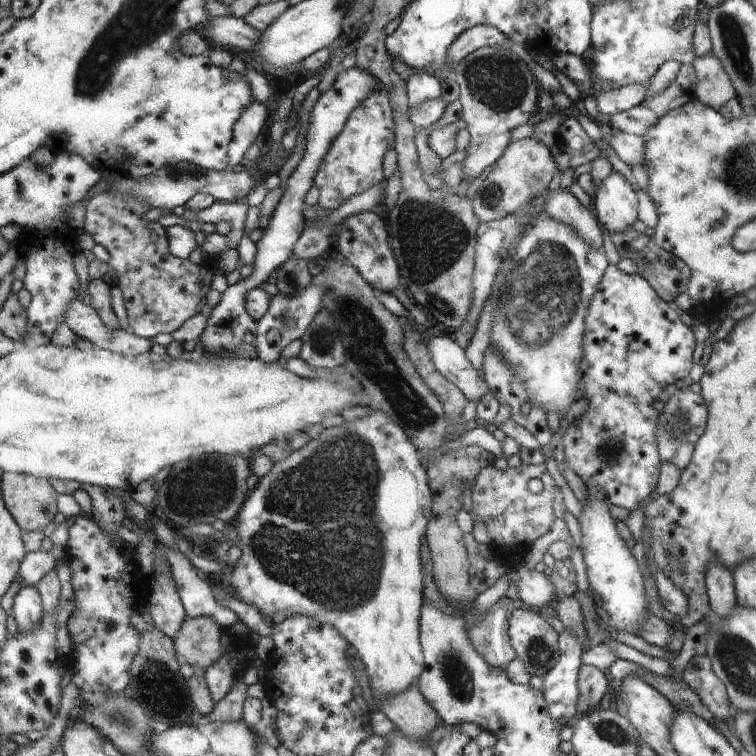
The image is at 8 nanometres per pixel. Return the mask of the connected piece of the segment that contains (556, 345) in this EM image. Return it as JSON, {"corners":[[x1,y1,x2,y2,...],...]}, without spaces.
{"corners":[[548,214,529,219,517,241,514,256,502,259,491,288,498,297,498,308,494,314,489,345,503,354,504,360,515,370,515,375,523,380,529,402,556,412,564,412,574,402,574,392,578,388,578,365,583,355,587,306,607,266,602,247,590,247,579,238,574,228,552,219]]}

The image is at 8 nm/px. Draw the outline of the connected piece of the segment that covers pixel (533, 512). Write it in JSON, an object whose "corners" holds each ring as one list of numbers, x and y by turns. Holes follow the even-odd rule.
{"corners":[[522,463,519,467,506,467,504,470,496,469,494,465,486,465,479,472,479,476,473,482,472,500,473,511,480,522,484,522,488,536,491,538,490,545,493,549,501,551,501,564,512,566,520,564,522,554,534,540,545,535,554,522,552,512,552,496,554,496,554,480,546,470,546,463,539,465,527,465],[532,478,538,478,543,484,542,490,537,494,528,489,528,482],[507,548,515,555,508,555]]}

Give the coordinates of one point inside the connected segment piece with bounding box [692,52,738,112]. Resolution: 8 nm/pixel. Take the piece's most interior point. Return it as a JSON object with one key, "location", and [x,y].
{"location":[714,88]}

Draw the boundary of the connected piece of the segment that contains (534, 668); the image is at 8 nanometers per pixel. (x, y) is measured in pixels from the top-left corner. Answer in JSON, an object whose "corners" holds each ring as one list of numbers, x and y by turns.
{"corners":[[529,607,515,608,508,621,507,633,514,647,516,657,524,663,530,676,543,677,558,664,560,652,558,652,558,632,548,626,541,614,530,610]]}

